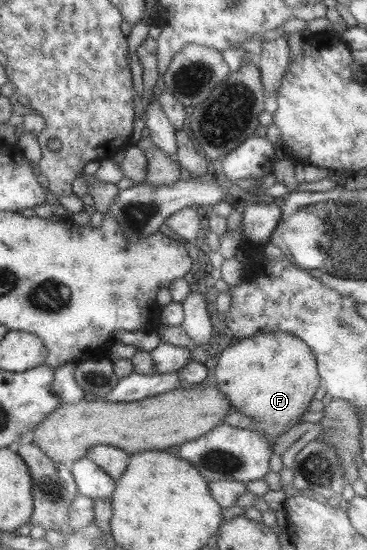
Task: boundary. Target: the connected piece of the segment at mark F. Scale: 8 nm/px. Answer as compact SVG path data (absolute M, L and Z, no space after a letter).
M270 331L233 340L223 349L216 361L214 381L218 392L227 398L231 409L250 417L250 421L255 425L254 430L265 436L271 448L277 437L297 424L299 417L307 411L313 393L321 385L313 352L305 342L284 331Z

